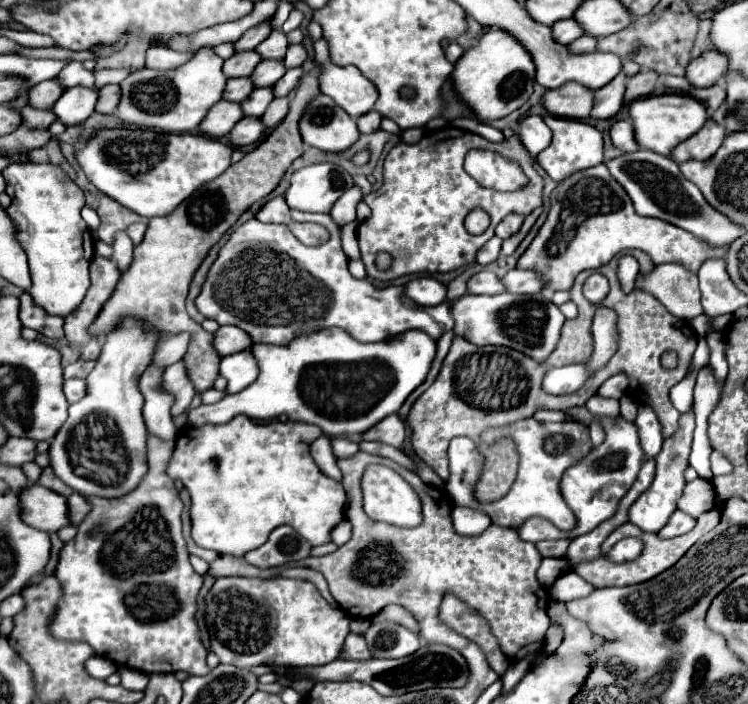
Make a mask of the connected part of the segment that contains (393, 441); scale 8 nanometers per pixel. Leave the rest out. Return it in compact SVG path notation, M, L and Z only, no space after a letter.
M388 415L386 419L382 419L374 427L370 427L366 433L362 433L362 439L364 441L382 441L382 443L388 443L388 445L396 447L398 451L402 451L404 455L408 455L408 451L404 447L406 427L404 427L404 421L398 415Z

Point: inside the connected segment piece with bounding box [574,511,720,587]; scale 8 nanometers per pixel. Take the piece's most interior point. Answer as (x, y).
(658, 553)

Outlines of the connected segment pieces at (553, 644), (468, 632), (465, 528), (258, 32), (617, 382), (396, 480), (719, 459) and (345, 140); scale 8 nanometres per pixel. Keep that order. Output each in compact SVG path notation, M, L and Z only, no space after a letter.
M551 623L545 635L545 650L548 652L554 652L560 646L562 640L562 629L559 626Z
M447 593L440 606L440 621L462 637L472 639L482 653L486 655L488 665L501 677L510 665L509 659L502 653L496 639L492 637L485 619L476 611L468 609L464 602L451 593Z
M454 507L452 523L454 523L454 531L458 535L474 537L474 535L480 535L482 531L486 531L486 527L490 527L490 517L478 513L478 511L466 509L466 507Z
M270 21L248 29L248 31L234 43L236 53L238 53L238 51L252 51L258 43L262 43L262 41L270 35L270 31L272 31L272 29L270 29Z
M618 373L618 375L610 377L610 379L600 387L600 393L602 393L604 397L616 397L616 399L620 399L620 397L626 395L626 389L628 389L628 379L626 379L624 373Z
M382 464L366 467L361 480L363 509L374 521L386 521L398 527L418 527L422 521L422 507L416 491L394 470Z
M712 451L710 461L712 461L712 471L714 471L714 473L722 471L722 473L718 473L718 475L726 475L724 471L732 471L732 465L728 463L728 459L724 459L724 455L718 453L718 451Z
M316 95L300 119L302 141L326 153L348 149L360 135L356 121L330 97Z

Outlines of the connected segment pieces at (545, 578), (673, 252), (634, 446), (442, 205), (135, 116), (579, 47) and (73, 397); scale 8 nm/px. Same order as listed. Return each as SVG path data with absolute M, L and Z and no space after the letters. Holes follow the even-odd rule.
M542 559L542 565L538 567L538 581L544 585L544 587L550 587L562 573L568 571L568 563L566 559Z
M600 163L590 169L576 171L566 177L550 195L550 213L540 227L536 239L518 259L518 267L536 269L544 275L546 289L568 291L574 279L584 269L598 269L606 265L622 249L640 249L650 255L654 265L682 263L688 271L698 273L698 267L706 259L722 259L728 247L708 247L684 229L678 229L666 221L640 217L634 211L630 197L624 193L620 183L608 173L606 165ZM574 231L574 233L558 233Z
M622 417L608 419L604 429L606 429L604 443L598 447L592 447L592 451L586 457L582 457L578 463L568 467L560 479L560 491L562 491L564 501L576 515L576 527L570 531L560 531L544 519L528 519L522 525L522 529L518 529L518 535L522 541L538 543L544 539L574 539L578 535L592 531L604 519L614 515L618 501L630 489L644 459L642 459L642 449L640 449L640 441L638 441L634 423L628 423Z
M444 127L422 137L416 145L398 143L384 159L382 187L372 195L366 195L364 201L372 209L372 215L358 225L362 261L368 277L388 281L408 273L446 273L474 263L478 249L494 237L496 225L508 213L528 215L542 205L542 179L532 169L530 155L515 135L498 145L470 131ZM474 147L498 151L500 155L506 155L506 159L514 159L514 163L522 167L528 185L522 191L502 193L474 183L464 171L464 157ZM474 207L482 207L492 219L490 227L478 237L464 229L464 217ZM378 253L388 253L392 257L390 269L380 271L376 267Z
M210 47L200 49L188 63L172 71L140 69L130 73L120 83L120 103L116 117L124 125L136 125L138 129L152 129L162 133L192 133L204 119L206 111L222 99L226 77L222 73L222 59L212 53Z
M582 35L582 37L576 39L574 43L570 43L568 47L570 47L570 51L574 51L576 55L580 55L580 53L592 53L594 47L596 47L596 39L590 37L590 35Z
M68 379L64 381L64 395L68 403L76 403L86 393L86 381L84 379Z

